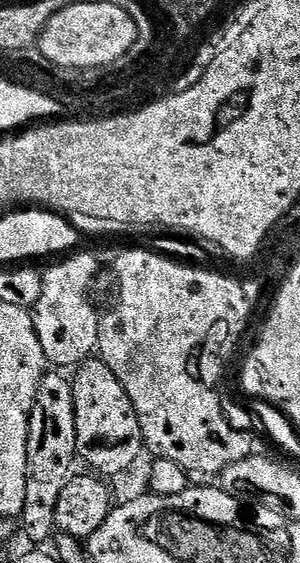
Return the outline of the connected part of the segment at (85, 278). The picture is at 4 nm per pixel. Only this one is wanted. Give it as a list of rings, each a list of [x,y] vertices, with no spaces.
[[[79,252],[69,255],[64,258],[69,258],[69,260],[64,260],[61,264],[56,264],[52,269],[47,269],[44,272],[42,298],[38,298],[32,317],[36,333],[42,342],[45,358],[47,358],[49,365],[60,370],[72,370],[83,364],[85,360],[93,359],[94,353],[100,346],[102,312],[92,305],[92,283],[95,282],[96,275],[100,272],[100,264],[90,253]]]

